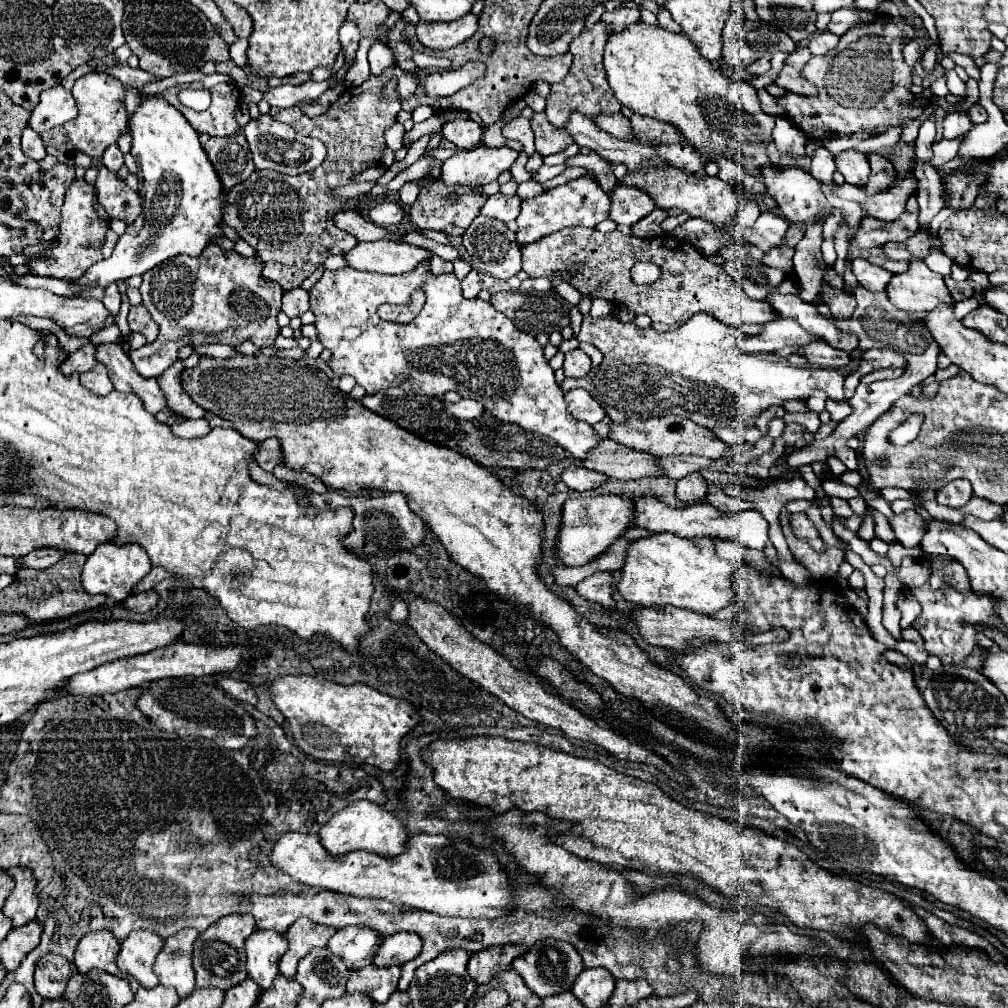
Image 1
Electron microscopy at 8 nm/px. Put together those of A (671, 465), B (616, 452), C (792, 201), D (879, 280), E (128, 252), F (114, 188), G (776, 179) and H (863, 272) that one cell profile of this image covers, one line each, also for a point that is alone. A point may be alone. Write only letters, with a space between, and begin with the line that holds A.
A
B
C G
D H
E
F

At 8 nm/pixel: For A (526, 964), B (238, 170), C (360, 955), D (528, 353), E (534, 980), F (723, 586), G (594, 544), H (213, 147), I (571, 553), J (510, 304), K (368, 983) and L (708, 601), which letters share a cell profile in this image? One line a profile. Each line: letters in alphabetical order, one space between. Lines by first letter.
A E
B H
C
D
F L
G I
J
K

